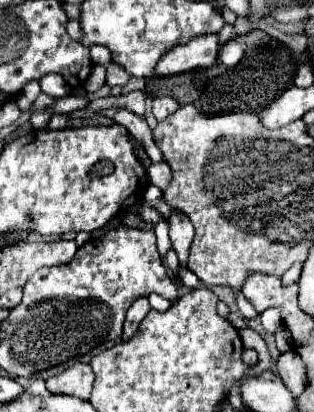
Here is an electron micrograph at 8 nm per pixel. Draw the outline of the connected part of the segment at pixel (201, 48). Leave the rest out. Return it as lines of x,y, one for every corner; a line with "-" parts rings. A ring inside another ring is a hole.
201,34
187,44
175,46
161,58
161,64
157,64
155,76
171,76
189,72
195,68
209,68
217,62
219,54
219,34

